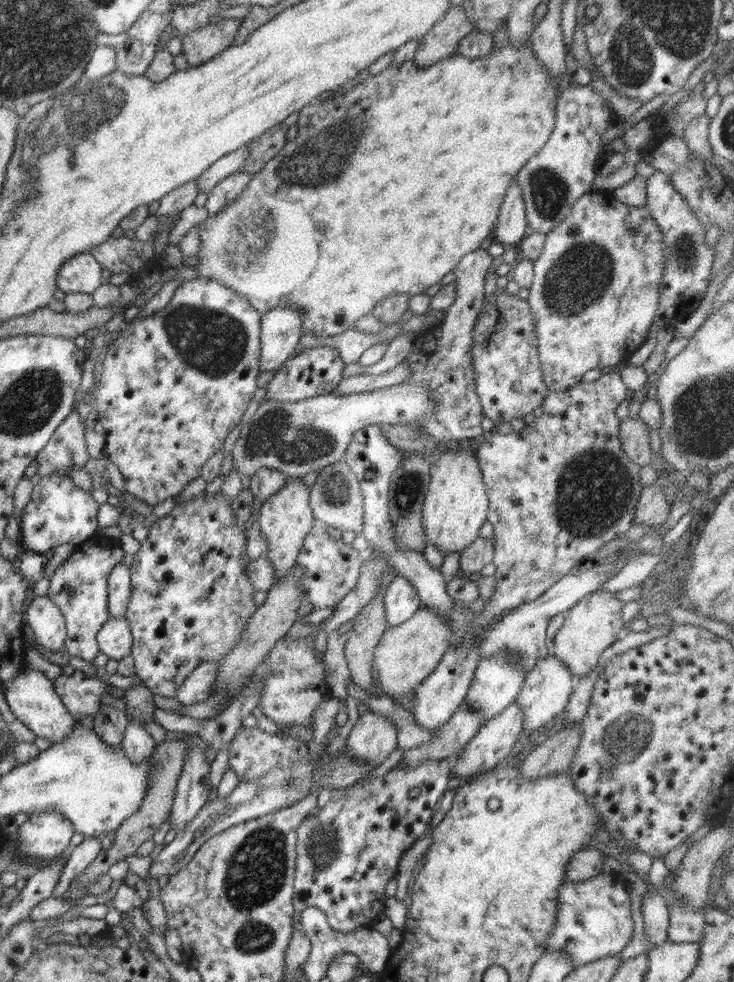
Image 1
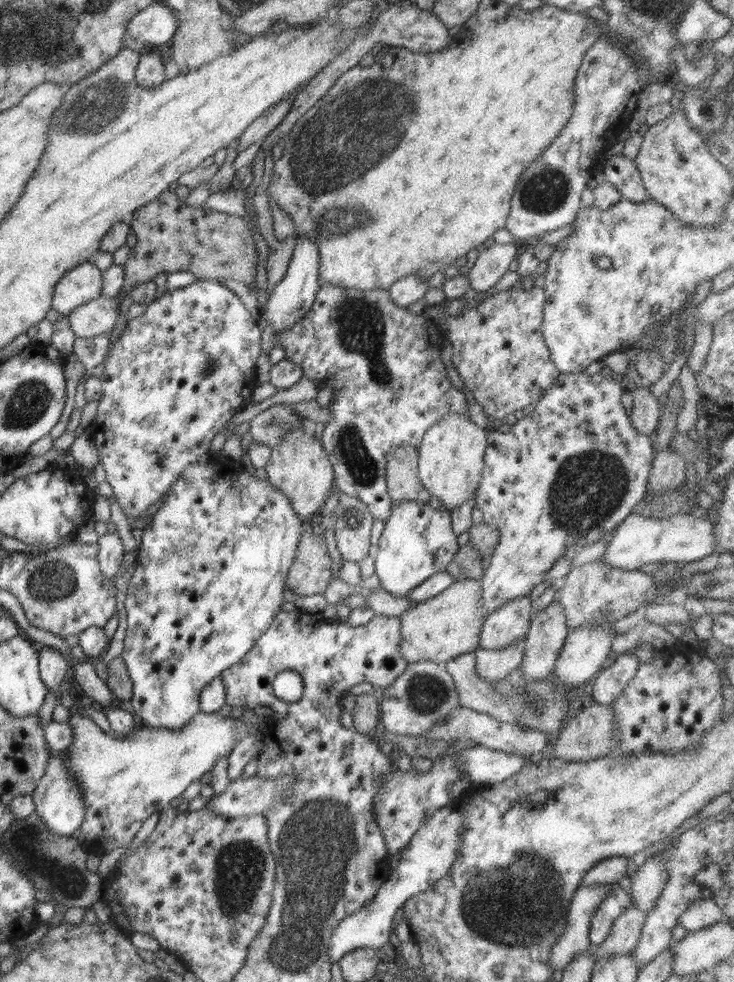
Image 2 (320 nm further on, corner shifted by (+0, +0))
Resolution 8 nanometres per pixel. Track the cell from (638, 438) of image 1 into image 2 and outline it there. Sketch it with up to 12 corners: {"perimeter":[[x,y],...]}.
{"perimeter":[[649,386],[631,392],[629,419],[640,434],[655,438],[659,399]]}

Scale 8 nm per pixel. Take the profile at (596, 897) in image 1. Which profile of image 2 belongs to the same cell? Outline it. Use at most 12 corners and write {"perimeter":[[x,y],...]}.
{"perimeter":[[614,887],[594,911],[592,948],[606,940],[616,918],[632,904],[628,892]]}

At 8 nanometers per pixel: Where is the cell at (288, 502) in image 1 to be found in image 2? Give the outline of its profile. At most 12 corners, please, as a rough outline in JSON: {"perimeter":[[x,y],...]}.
{"perimeter":[[312,424],[271,449],[266,478],[302,523],[335,490]]}

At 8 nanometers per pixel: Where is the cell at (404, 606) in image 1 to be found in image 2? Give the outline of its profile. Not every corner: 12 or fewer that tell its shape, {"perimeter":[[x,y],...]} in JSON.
{"perimeter":[[402,500],[375,548],[390,594],[446,571],[458,549],[450,511]]}

